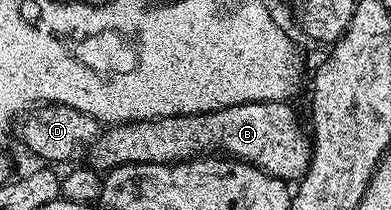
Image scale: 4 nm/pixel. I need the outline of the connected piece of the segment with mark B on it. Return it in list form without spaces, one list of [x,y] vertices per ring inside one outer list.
[[[247,101],[243,105],[231,105],[227,109],[202,115],[172,115],[162,119],[109,125],[89,148],[87,163],[88,166],[104,173],[113,167],[121,167],[124,163],[185,163],[188,159],[199,159],[204,155],[218,155],[250,163],[252,167],[258,167],[260,171],[265,171],[276,179],[297,181],[309,167],[311,139],[306,128],[305,131],[301,128],[296,113],[289,106],[285,101]]]

